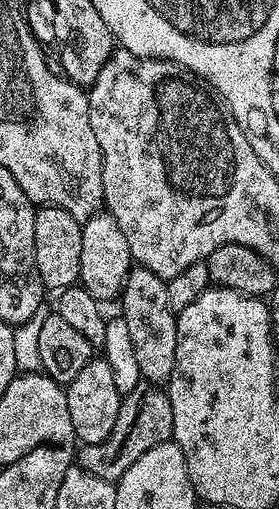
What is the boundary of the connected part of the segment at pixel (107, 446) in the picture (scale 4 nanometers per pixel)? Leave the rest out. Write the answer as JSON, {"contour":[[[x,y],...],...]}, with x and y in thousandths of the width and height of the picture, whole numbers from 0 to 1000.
{"contour":[[[505,750],[477,758],[470,770],[437,780],[419,813],[419,829],[405,829],[405,845],[391,861],[344,872],[305,872],[280,882],[280,917],[319,923],[319,931],[348,931],[348,939],[376,939],[423,947],[520,892],[520,884],[548,884],[548,876],[595,872],[620,859],[620,798],[606,790],[595,768],[566,754]]]}

